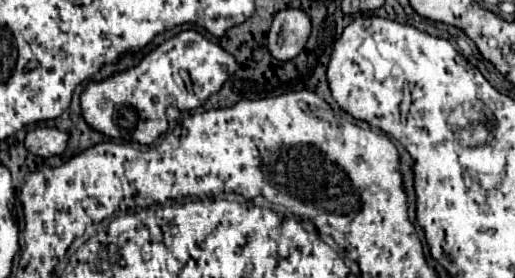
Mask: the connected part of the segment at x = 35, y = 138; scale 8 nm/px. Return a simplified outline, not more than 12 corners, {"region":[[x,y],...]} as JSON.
{"region":[[33,128],[25,146],[49,158],[65,150],[69,136],[57,128]]}

